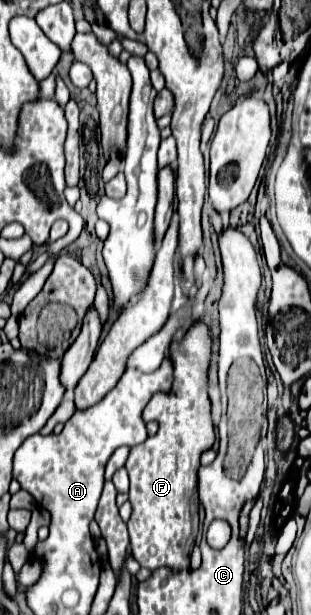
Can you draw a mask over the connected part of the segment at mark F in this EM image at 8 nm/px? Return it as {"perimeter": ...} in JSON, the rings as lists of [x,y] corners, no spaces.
{"perimeter":[[[188,327],[180,341],[172,341],[168,349],[168,357],[174,367],[174,383],[170,393],[156,393],[144,409],[144,421],[158,421],[160,429],[154,437],[148,437],[144,443],[132,447],[130,457],[126,461],[126,469],[130,475],[130,503],[132,503],[132,517],[128,521],[130,543],[134,559],[154,571],[158,567],[170,569],[186,569],[190,551],[194,547],[198,535],[198,469],[200,469],[200,455],[212,449],[216,441],[214,423],[210,415],[210,397],[208,397],[208,369],[212,361],[212,337],[210,329],[202,331],[196,327]]]}

